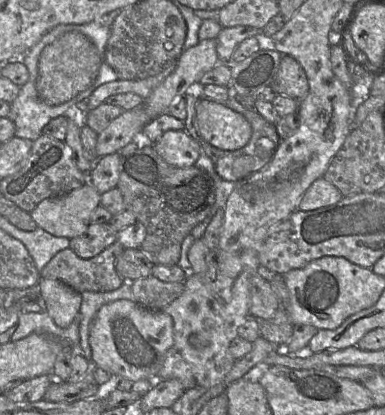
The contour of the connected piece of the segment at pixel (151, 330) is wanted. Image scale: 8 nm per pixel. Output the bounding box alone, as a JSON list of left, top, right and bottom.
[89,300,174,380]

